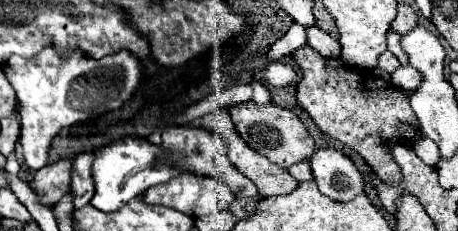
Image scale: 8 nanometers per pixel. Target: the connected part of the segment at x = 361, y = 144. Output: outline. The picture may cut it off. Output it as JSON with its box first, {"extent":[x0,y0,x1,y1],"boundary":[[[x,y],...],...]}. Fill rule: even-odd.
{"extent":[292,46,418,184],"boundary":[[[304,46],[292,56],[304,74],[298,84],[298,104],[312,116],[316,126],[324,134],[356,150],[382,180],[398,184],[402,180],[402,172],[398,170],[390,150],[386,150],[386,142],[390,142],[390,138],[402,142],[398,136],[400,122],[410,122],[418,128],[418,120],[414,120],[410,102],[406,98],[410,92],[400,92],[398,88],[380,88],[372,70],[352,66],[334,68],[312,46]]]}

